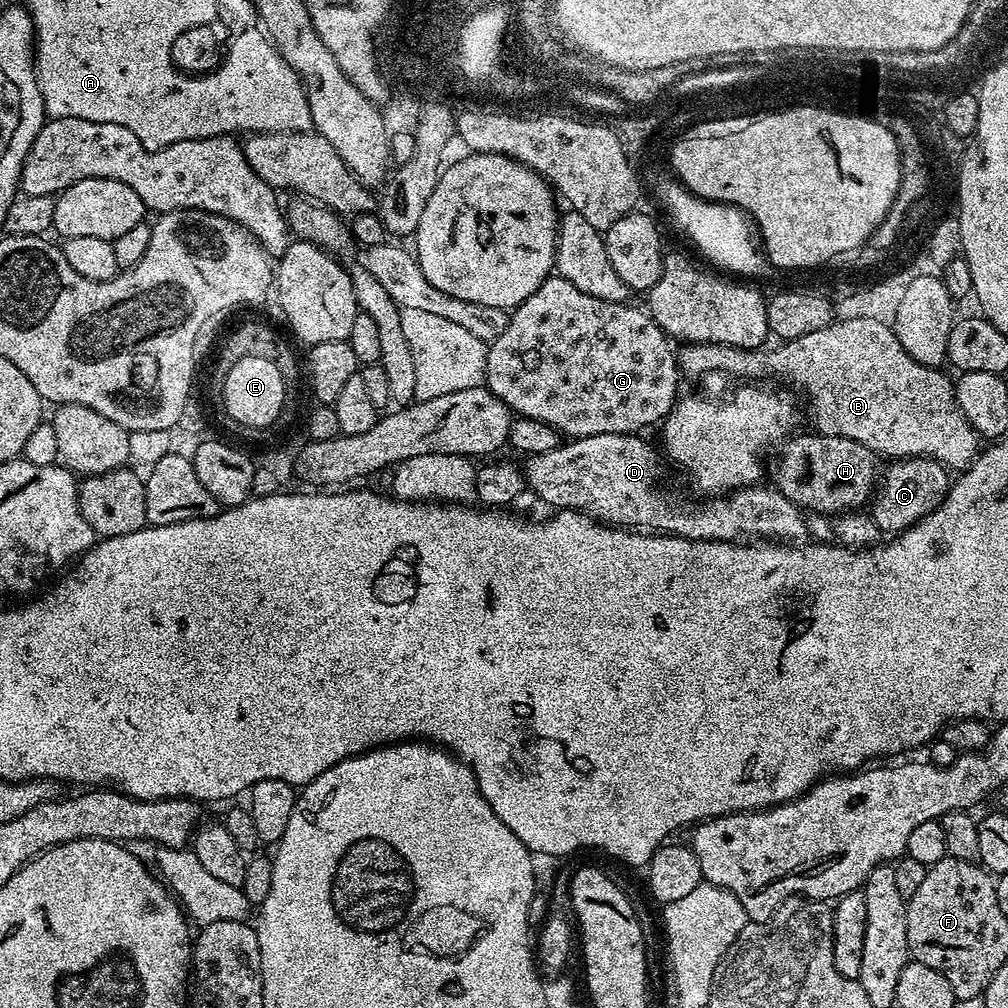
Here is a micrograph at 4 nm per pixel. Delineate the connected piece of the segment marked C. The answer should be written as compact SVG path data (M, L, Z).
M906 456L891 461L888 469L883 469L874 495L870 500L870 514L880 527L881 533L899 534L912 524L917 524L928 512L933 512L948 492L950 483L949 469L925 456Z

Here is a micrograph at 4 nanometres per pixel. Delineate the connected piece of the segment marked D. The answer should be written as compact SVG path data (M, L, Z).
M626 432L578 436L561 442L554 450L546 450L546 454L527 457L522 464L527 491L533 492L542 503L549 504L552 510L584 512L609 526L671 530L690 540L736 542L752 537L800 542L810 532L802 509L764 482L737 488L731 494L721 495L724 496L721 500L708 500L700 505L692 500L671 500L667 490L660 488L661 453L656 453L644 438Z

